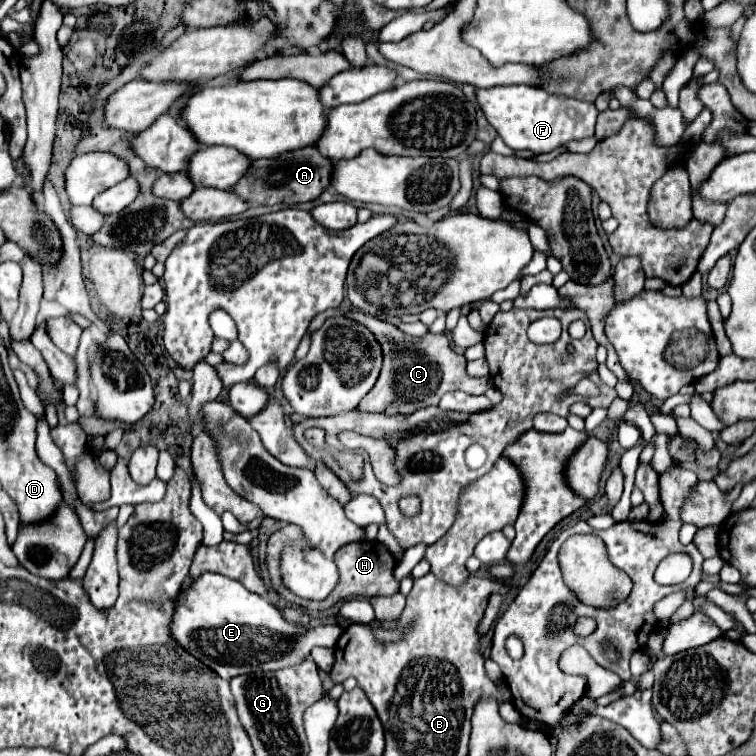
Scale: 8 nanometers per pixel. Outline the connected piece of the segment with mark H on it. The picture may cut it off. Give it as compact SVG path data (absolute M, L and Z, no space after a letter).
M356 541L348 543L338 549L338 571L340 571L340 583L332 591L332 595L326 601L310 603L306 601L302 607L310 611L324 611L336 605L338 601L356 599L356 597L376 597L376 595L394 595L400 589L400 581L394 577L396 559L392 553L380 543L380 541Z

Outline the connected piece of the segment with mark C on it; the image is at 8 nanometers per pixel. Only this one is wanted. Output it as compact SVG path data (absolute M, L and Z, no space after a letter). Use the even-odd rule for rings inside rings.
M328 309L328 313L316 315L310 323L310 331L316 331L326 317L336 317L336 315L346 315L350 319L356 319L358 323L366 325L368 329L372 329L372 333L376 335L376 339L380 341L380 345L384 349L384 367L382 367L380 379L374 385L374 389L368 393L368 397L364 397L364 401L360 403L358 409L384 411L384 413L412 413L422 407L438 405L440 397L448 391L460 389L468 395L482 395L488 391L488 387L492 387L490 377L482 377L482 379L470 377L468 379L466 365L454 365L454 359L458 359L458 357L446 357L446 335L444 333L424 335L418 339L418 337L410 337L410 335L398 331L398 327L394 327L392 323L386 323L372 315L366 317L360 311L344 313L338 309Z

